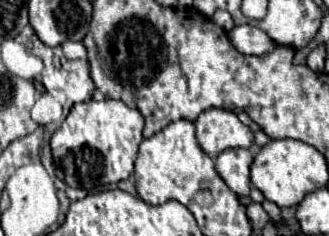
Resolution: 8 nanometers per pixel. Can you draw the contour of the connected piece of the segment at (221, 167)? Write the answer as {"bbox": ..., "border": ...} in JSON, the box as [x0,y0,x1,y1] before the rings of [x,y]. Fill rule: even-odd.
{"bbox":[217,149,253,197],"border":[[[227,149],[223,151],[217,161],[217,173],[219,177],[227,183],[227,187],[237,193],[239,197],[247,197],[249,195],[249,167],[253,163],[253,157],[247,149]]]}

